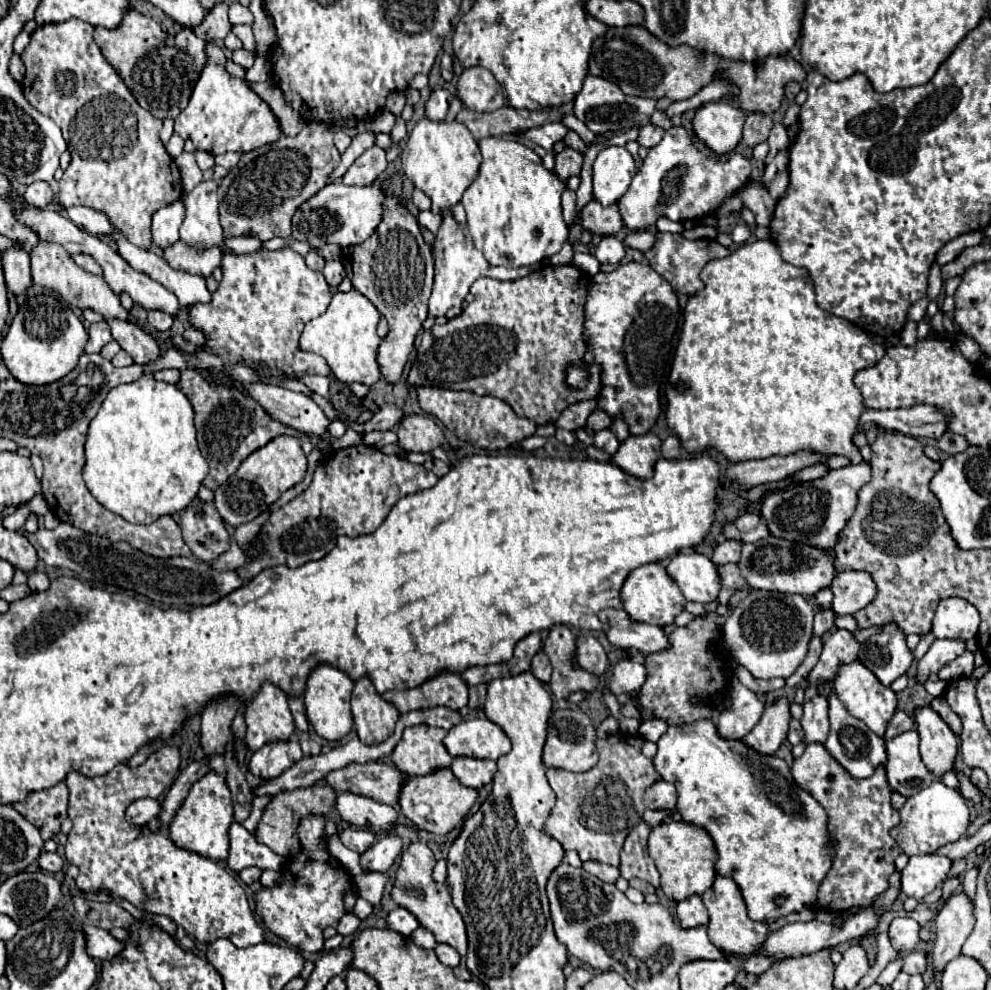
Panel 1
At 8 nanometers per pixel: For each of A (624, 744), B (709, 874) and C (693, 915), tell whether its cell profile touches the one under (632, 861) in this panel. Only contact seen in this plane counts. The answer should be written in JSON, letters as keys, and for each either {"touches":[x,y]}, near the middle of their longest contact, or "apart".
{"A":{"touches":[625,839]},"B":{"touches":[653,859]},"C":"apart"}

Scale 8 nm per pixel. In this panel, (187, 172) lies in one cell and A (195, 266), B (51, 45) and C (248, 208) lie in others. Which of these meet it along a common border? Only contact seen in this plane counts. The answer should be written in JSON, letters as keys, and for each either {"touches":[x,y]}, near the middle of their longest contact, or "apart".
{"A":"apart","B":{"touches":[180,174]},"C":"apart"}

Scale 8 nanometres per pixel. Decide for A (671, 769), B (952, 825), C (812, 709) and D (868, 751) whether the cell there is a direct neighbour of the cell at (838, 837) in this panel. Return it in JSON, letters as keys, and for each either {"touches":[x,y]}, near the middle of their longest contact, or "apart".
{"A":{"touches":[826,825]},"B":{"touches":[892,836]},"C":{"touches":[808,744]},"D":{"touches":[845,768]}}

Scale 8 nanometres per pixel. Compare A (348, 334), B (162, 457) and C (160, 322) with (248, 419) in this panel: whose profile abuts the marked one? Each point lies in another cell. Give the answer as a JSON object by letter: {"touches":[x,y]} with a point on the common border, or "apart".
{"A":"apart","B":{"touches":[196,431]},"C":"apart"}

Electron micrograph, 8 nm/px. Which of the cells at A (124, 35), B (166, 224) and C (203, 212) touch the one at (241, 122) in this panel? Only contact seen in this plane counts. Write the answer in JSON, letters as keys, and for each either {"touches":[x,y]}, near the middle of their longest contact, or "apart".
{"A":{"touches":[196,80]},"B":"apart","C":"apart"}

